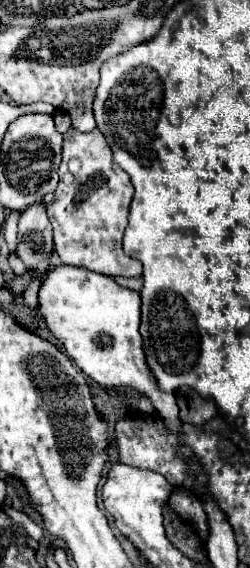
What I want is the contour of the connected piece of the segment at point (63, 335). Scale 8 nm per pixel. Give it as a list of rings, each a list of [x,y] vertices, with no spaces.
[[[60,264],[60,266],[50,268],[46,272],[46,276],[42,278],[42,286],[38,290],[38,308],[40,308],[40,314],[42,314],[48,330],[64,344],[70,360],[74,360],[76,366],[88,378],[92,378],[94,382],[98,382],[104,388],[122,388],[122,386],[134,388],[138,394],[144,394],[154,404],[156,412],[164,418],[164,422],[168,424],[170,430],[180,428],[182,422],[178,418],[178,406],[176,406],[174,394],[162,392],[156,384],[156,378],[152,376],[152,370],[146,366],[142,336],[138,332],[138,326],[140,326],[140,294],[138,292],[118,286],[114,282],[114,278],[108,278],[104,274],[84,270],[78,266]]]

